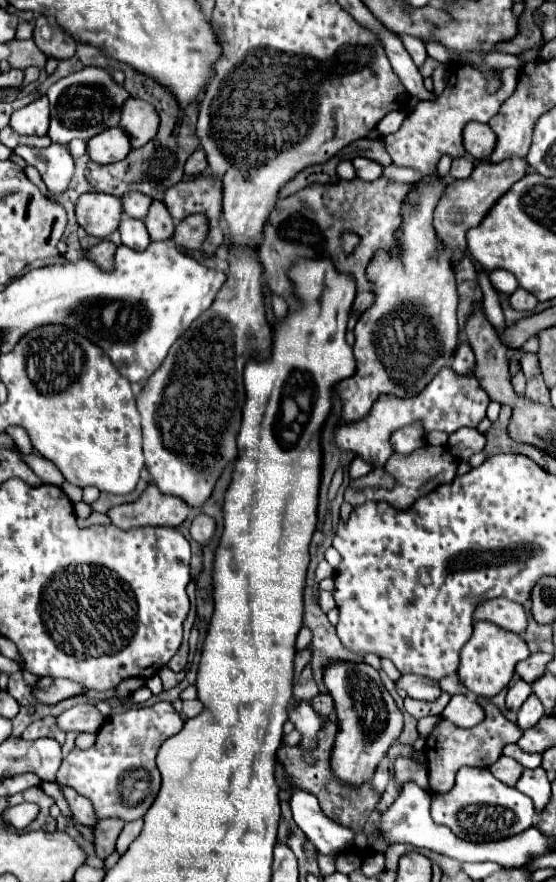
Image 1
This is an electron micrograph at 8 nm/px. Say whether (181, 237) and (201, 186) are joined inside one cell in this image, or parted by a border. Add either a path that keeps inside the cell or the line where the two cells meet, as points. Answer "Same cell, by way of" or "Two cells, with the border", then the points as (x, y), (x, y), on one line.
Two cells, with the border (175, 224), (178, 224), (180, 221), (183, 221), (186, 217), (189, 217), (193, 214), (205, 215), (209, 222), (209, 234), (207, 236), (206, 243)

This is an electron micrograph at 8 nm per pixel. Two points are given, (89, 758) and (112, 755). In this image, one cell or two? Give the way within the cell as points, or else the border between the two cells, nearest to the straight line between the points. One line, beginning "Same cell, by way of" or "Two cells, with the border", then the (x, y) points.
Same cell, by way of (102, 760)

